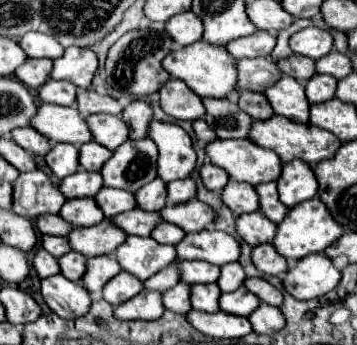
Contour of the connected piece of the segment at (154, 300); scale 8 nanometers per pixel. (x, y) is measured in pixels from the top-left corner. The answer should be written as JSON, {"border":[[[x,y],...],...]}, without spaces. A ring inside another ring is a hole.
{"border":[[[145,288],[135,298],[115,306],[115,316],[121,320],[155,320],[163,314],[163,310],[163,294]]]}

